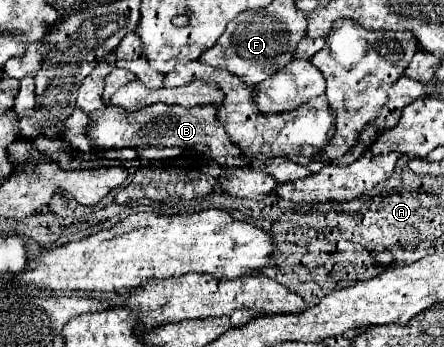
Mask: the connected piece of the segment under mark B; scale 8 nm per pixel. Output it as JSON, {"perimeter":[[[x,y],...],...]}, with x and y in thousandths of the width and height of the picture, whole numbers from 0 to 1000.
{"perimeter":[[[345,300],[309,329],[282,329],[268,305],[232,305],[209,323],[200,352],[200,403],[214,432],[250,432],[250,427],[304,427],[313,438],[313,461],[331,478],[345,461],[399,455],[426,438],[426,450],[457,444],[462,455],[489,461],[498,478],[538,484],[570,478],[570,461],[552,455],[534,415],[511,392],[507,369],[484,334],[480,305],[381,305],[381,300]]]}

